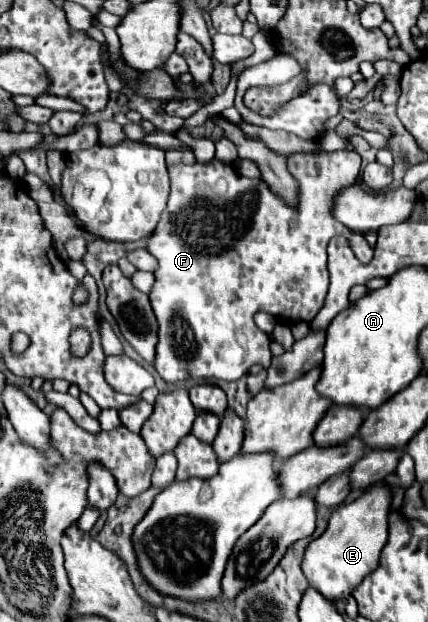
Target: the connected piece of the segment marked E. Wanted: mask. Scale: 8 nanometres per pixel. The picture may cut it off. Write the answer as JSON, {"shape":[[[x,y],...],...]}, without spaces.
{"shape":[[[385,483],[371,485],[353,503],[343,503],[333,511],[325,533],[315,539],[303,553],[301,571],[309,585],[327,601],[347,599],[365,575],[377,569],[379,553],[387,543],[387,513],[391,509],[391,493]]]}

